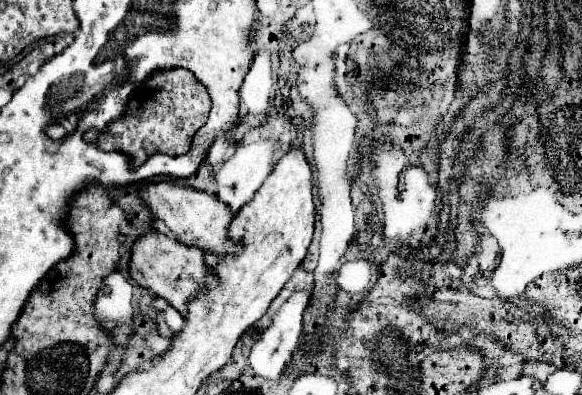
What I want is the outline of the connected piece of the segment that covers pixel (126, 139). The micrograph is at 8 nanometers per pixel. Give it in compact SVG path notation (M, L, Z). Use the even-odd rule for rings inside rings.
M184 68L156 70L148 78L148 88L142 86L140 90L136 90L130 96L126 112L118 120L112 120L108 124L106 132L96 132L96 128L92 128L84 134L84 140L98 146L104 152L122 152L122 154L126 154L130 158L130 166L138 168L154 152L160 152L160 154L186 154L190 150L192 136L196 134L198 128L202 128L202 124L206 124L208 114L210 114L210 96L208 96L206 88L194 78L194 74L190 70L184 70Z

